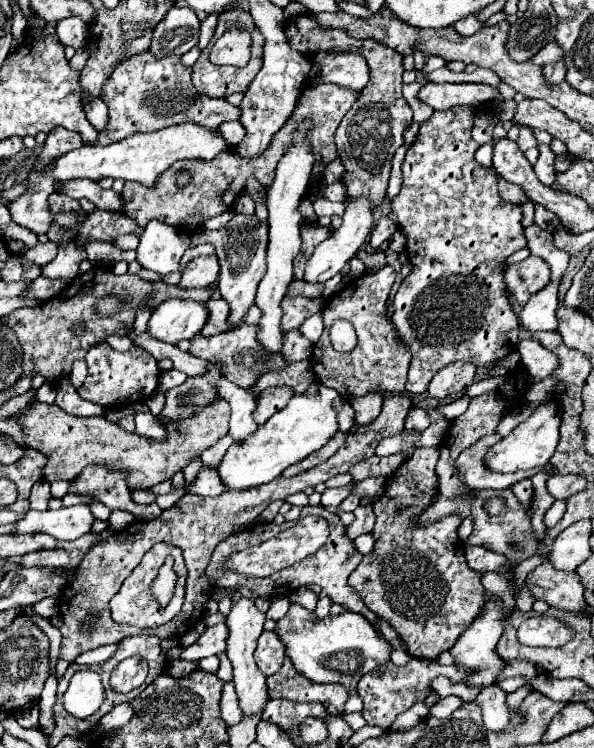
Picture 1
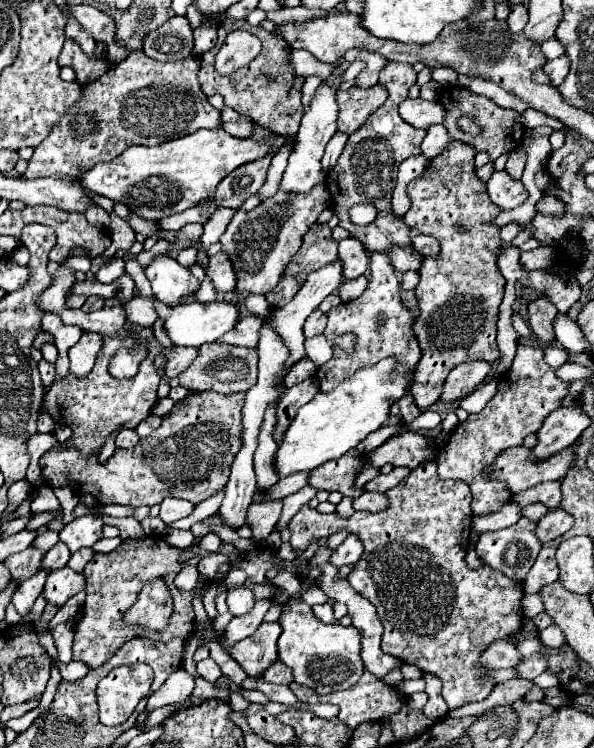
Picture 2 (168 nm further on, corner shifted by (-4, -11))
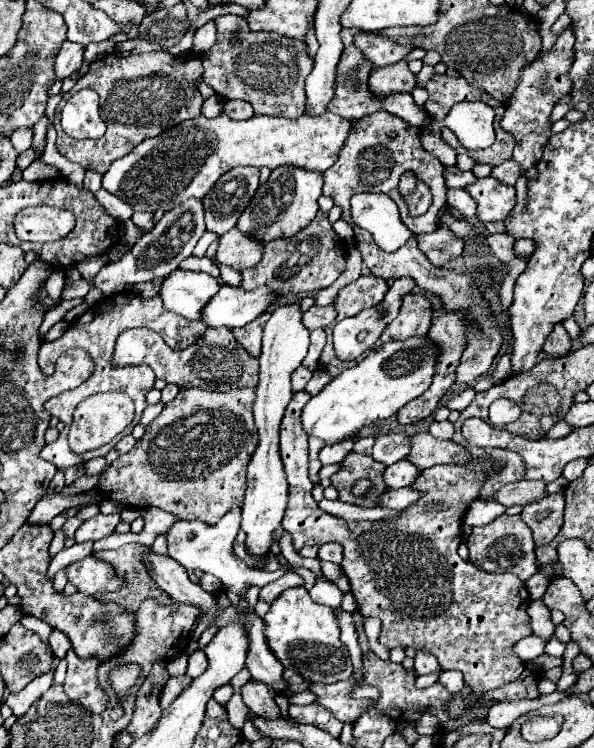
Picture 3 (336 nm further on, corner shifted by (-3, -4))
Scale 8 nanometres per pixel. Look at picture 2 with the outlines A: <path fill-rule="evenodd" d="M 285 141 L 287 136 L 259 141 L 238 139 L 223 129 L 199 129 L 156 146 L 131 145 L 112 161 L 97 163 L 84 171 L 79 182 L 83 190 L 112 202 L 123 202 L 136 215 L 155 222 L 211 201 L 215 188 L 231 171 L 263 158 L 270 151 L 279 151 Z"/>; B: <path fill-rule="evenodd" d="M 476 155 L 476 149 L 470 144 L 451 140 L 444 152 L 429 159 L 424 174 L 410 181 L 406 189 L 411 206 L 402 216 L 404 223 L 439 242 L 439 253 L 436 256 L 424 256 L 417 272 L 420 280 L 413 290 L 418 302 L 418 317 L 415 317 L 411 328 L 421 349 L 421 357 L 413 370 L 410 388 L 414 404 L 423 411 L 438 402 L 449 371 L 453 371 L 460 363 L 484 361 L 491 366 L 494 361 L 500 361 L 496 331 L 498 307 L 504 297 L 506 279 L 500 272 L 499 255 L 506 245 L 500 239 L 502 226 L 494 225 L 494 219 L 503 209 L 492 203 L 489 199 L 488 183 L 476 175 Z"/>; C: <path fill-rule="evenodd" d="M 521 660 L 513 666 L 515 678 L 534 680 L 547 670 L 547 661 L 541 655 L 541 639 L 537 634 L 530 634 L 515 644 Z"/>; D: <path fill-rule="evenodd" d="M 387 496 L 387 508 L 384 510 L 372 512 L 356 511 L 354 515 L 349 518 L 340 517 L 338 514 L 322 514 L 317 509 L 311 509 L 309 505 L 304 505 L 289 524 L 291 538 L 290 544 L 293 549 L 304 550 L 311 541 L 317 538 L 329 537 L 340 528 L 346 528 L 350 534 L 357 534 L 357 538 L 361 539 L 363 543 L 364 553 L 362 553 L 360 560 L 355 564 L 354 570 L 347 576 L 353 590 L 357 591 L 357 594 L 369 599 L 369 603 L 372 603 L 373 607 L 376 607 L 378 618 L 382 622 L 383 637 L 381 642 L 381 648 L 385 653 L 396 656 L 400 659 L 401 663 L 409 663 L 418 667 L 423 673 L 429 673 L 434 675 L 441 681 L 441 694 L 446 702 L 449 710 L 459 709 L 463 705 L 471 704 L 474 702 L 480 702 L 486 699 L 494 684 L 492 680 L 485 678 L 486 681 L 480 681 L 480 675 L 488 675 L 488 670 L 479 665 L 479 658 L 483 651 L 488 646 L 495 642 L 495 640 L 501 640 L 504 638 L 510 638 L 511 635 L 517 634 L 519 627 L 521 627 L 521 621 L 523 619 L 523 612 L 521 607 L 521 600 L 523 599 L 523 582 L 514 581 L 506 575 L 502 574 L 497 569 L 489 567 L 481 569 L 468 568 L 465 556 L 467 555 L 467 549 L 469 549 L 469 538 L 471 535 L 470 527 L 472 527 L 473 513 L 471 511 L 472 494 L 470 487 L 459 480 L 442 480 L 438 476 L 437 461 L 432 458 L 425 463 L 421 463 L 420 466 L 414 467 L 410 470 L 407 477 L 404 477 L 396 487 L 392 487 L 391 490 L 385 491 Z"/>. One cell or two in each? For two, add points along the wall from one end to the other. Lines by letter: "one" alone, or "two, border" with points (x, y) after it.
A: one
B: one
C: one
D: one

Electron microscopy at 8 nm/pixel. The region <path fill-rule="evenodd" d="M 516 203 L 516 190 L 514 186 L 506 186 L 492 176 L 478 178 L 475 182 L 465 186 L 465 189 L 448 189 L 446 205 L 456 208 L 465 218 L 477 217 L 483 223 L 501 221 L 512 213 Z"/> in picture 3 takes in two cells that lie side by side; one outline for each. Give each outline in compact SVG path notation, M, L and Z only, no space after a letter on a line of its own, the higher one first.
M492 176L478 178L465 186L466 192L477 202L477 220L483 223L501 221L512 213L516 203L514 186L506 186Z
M448 189L446 194L446 205L456 208L465 218L477 216L477 202L465 189Z

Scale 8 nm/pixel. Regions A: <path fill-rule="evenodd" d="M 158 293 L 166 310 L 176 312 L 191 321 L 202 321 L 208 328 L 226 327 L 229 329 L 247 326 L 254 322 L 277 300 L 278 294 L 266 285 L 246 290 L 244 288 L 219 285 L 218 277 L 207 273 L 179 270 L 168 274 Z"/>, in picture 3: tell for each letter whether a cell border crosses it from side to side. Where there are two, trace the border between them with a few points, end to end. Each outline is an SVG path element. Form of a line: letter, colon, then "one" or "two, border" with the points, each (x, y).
A: two, border (221, 286), (203, 306), (199, 314), (200, 320)

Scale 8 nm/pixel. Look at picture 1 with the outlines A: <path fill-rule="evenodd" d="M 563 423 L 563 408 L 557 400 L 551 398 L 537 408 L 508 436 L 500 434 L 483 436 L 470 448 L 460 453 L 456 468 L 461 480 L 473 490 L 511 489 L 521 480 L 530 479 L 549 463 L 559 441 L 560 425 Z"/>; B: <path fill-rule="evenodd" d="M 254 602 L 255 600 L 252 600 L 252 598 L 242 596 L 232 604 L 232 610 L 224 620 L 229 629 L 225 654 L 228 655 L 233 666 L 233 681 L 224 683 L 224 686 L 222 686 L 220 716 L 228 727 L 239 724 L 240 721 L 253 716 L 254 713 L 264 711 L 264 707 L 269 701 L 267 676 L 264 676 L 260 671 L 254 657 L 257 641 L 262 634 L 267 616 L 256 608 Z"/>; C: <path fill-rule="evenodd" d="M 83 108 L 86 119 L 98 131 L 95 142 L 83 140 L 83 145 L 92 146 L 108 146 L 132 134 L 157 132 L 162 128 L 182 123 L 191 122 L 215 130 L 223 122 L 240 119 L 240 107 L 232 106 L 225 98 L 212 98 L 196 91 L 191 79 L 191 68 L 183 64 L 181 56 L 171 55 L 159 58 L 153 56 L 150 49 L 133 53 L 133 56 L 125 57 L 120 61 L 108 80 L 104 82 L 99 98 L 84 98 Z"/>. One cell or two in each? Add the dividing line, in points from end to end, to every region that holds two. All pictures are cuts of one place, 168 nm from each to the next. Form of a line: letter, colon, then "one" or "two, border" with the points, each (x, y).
A: two, border (503, 437), (484, 456), (484, 463), (490, 469), (513, 472), (539, 466), (541, 468)
B: two, border (233, 681), (238, 706), (243, 718)
C: two, border (99, 96), (106, 106), (107, 122), (104, 128), (98, 132)

